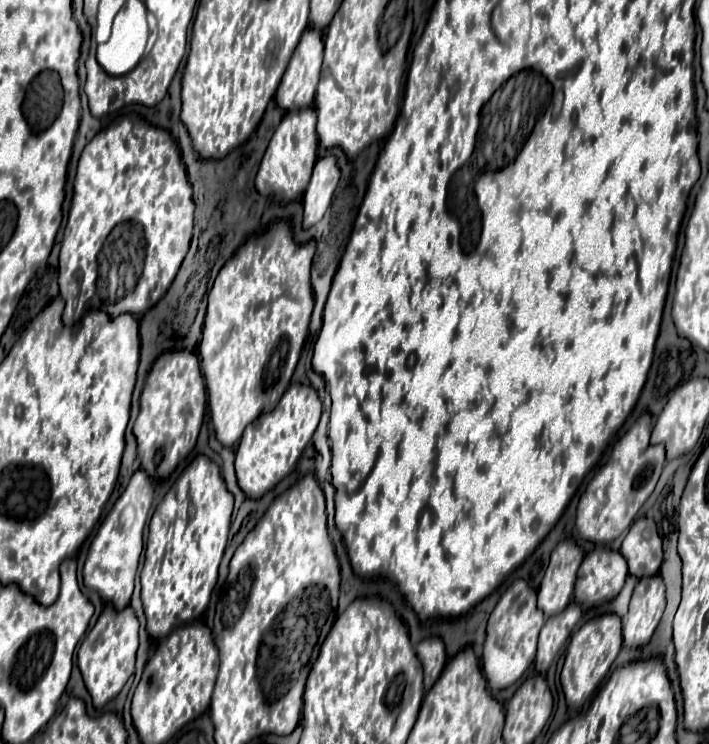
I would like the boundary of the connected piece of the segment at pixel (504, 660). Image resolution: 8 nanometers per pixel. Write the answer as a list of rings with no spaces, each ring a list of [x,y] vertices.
[[[517,579],[515,583],[511,583],[509,589],[501,595],[499,603],[495,605],[487,621],[481,667],[487,677],[489,689],[493,691],[507,689],[525,675],[525,671],[535,661],[537,637],[539,637],[543,623],[545,623],[545,615],[537,607],[537,593],[523,579]]]

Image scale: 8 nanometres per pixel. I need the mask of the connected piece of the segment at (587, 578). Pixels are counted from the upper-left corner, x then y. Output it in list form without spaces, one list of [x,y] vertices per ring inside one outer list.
[[[593,549],[581,563],[573,601],[585,609],[613,601],[627,579],[627,561],[619,551]]]

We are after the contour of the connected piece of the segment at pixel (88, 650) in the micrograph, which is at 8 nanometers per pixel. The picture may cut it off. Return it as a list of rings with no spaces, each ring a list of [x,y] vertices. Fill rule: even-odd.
[[[111,605],[105,607],[105,611],[99,615],[95,627],[89,631],[89,635],[83,639],[79,647],[79,669],[85,681],[87,691],[93,697],[93,707],[101,709],[107,701],[119,695],[127,679],[135,673],[135,653],[139,645],[139,621],[131,607],[125,607],[123,611],[115,611]]]

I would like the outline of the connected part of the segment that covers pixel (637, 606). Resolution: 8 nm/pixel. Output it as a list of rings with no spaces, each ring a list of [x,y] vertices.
[[[659,575],[641,579],[633,591],[629,613],[623,625],[625,647],[645,647],[665,611],[665,585]]]

